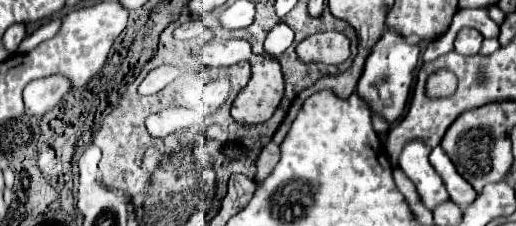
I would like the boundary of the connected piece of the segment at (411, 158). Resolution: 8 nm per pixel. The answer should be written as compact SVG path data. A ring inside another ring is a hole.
M414 138L404 146L398 166L414 182L422 204L434 208L442 202L448 202L448 192L446 186L442 186L442 178L438 178L438 172L428 162L430 150L432 148L426 146L420 138Z

